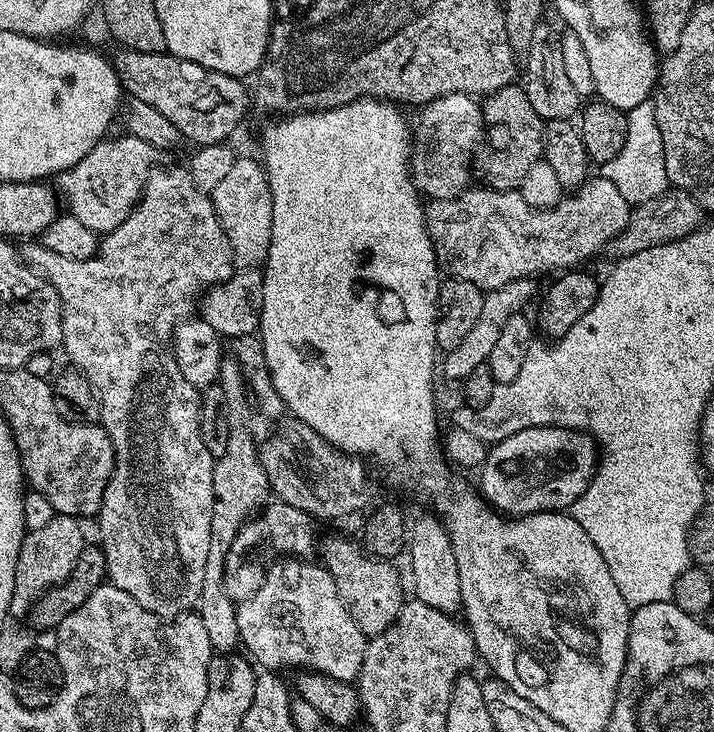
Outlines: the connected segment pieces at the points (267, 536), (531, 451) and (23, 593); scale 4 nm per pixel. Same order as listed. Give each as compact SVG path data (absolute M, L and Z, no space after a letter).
M272 502L263 510L256 513L251 520L240 527L230 550L226 554L224 563L224 585L226 594L233 602L247 600L253 596L264 584L266 563L264 556L272 558L308 558L317 551L318 535L317 525L313 517L289 504Z
M527 428L502 438L487 449L484 463L478 468L480 473L479 495L495 511L508 518L529 516L535 512L562 512L571 509L592 481L598 467L598 445L586 432L576 432L572 428Z
M56 514L50 522L46 522L46 526L31 529L25 535L14 570L14 594L10 598L9 617L27 617L28 611L42 593L72 574L86 547L84 528L80 524L83 523L77 517Z

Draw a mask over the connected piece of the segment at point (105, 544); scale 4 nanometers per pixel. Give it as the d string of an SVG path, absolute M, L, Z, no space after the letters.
M157 166L148 173L148 180L144 184L144 192L140 196L140 203L113 232L107 233L99 241L96 255L79 260L78 258L62 258L62 254L54 254L54 250L46 250L38 242L24 242L18 248L18 255L29 268L40 273L44 279L54 286L54 290L60 299L62 306L62 352L69 356L76 371L83 374L90 382L94 394L100 403L99 423L108 432L112 439L116 461L112 467L112 473L108 478L108 485L104 490L102 506L98 513L100 520L99 547L104 549L106 566L108 567L107 579L118 590L126 590L130 598L138 602L146 610L150 610L155 616L175 618L185 615L189 610L197 607L200 595L202 594L202 578L206 574L206 558L210 554L210 518L214 506L214 470L212 469L214 457L210 450L206 450L206 442L202 442L200 433L200 394L201 389L194 387L186 378L182 378L182 370L178 370L178 362L168 354L165 356L136 356L136 348L148 348L152 340L160 344L169 339L176 331L176 326L183 320L189 319L197 311L198 297L213 284L220 284L232 277L234 261L230 242L222 230L222 226L216 217L216 211L212 205L211 195L198 190L198 187L191 180L191 174L187 167L163 168Z

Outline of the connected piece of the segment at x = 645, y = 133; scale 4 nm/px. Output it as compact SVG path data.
M651 99L644 100L627 113L627 136L622 153L610 162L602 164L600 174L621 191L622 198L625 198L630 206L635 206L656 198L658 194L667 191L670 185L655 103Z

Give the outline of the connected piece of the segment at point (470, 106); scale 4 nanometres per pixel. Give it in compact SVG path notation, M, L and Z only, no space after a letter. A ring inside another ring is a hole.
M464 92L446 94L423 105L419 112L420 125L414 128L414 147L410 157L412 184L421 197L429 201L457 199L473 183L474 157L486 140L481 101Z

